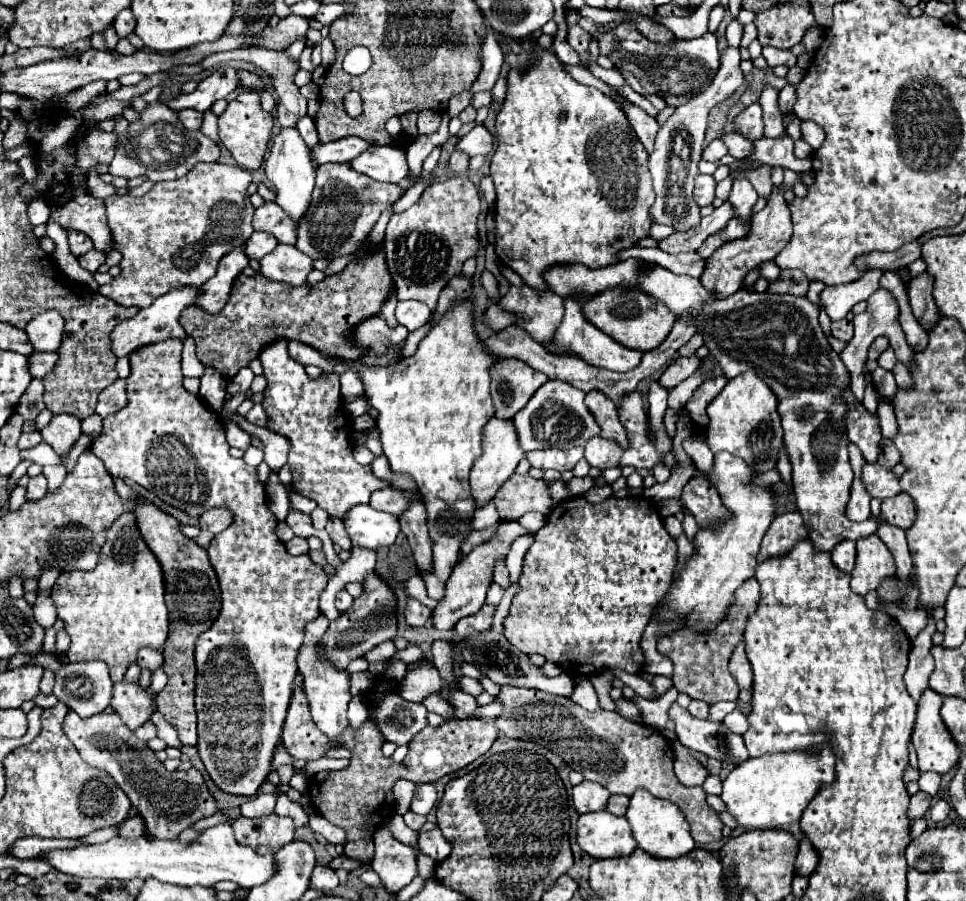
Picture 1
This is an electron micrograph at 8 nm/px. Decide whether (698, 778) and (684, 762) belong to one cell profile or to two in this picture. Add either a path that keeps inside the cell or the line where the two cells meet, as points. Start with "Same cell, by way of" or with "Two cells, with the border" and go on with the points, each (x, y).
Same cell, by way of (688, 774)

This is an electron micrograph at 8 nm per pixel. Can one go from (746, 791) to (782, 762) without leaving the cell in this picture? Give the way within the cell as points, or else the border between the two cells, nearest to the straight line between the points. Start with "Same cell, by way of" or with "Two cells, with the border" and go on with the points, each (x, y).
Same cell, by way of (761, 775)

